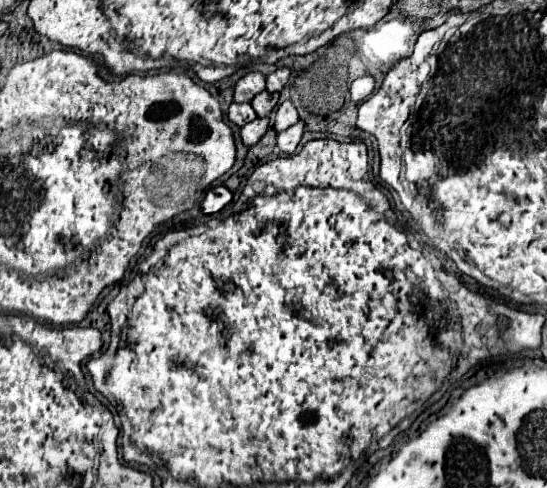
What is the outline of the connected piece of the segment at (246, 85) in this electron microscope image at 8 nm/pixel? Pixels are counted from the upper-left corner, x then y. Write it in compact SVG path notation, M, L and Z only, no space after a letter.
M250 72L236 82L234 100L236 102L250 102L256 94L266 90L266 76L262 72Z

